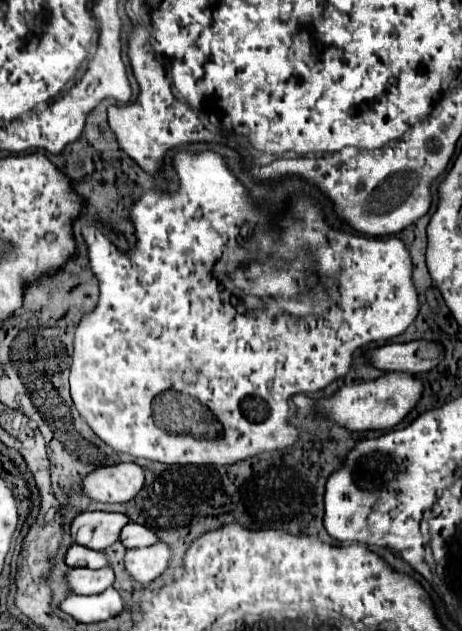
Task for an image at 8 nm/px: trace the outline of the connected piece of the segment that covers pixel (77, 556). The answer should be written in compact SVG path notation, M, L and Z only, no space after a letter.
M72 544L64 556L64 564L68 568L76 568L76 566L84 566L84 568L104 568L108 566L106 556L98 550L90 550L84 548L80 544Z

